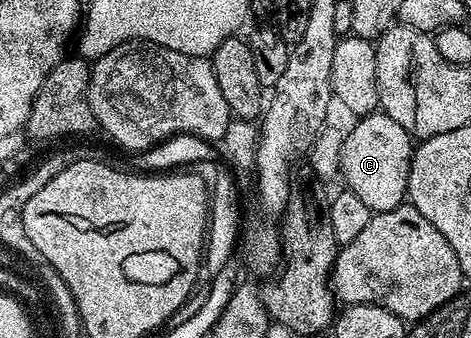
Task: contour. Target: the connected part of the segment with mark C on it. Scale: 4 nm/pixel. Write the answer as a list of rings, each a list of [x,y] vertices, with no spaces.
[[[384,113],[362,115],[341,140],[341,173],[344,186],[363,200],[370,212],[390,211],[402,206],[409,194],[409,170],[415,150],[414,140],[396,121]]]

